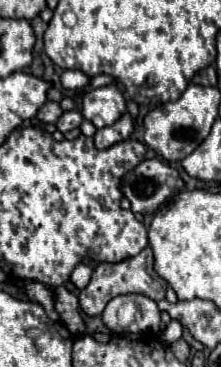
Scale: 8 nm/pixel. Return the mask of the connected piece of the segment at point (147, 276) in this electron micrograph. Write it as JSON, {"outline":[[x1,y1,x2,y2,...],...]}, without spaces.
{"outline":[[145,247,139,255,129,257,125,261,121,261,121,263,99,263,93,269,93,275,91,275,89,285,79,293,79,309,85,315,95,317,95,315,101,315,103,309,105,309,105,305,113,297,117,297,117,295,139,293,139,295,151,297,155,301,161,301,161,299,165,299,165,289,167,289,167,283,163,279,159,279,159,275,153,269,153,253,151,253,151,247]]}

